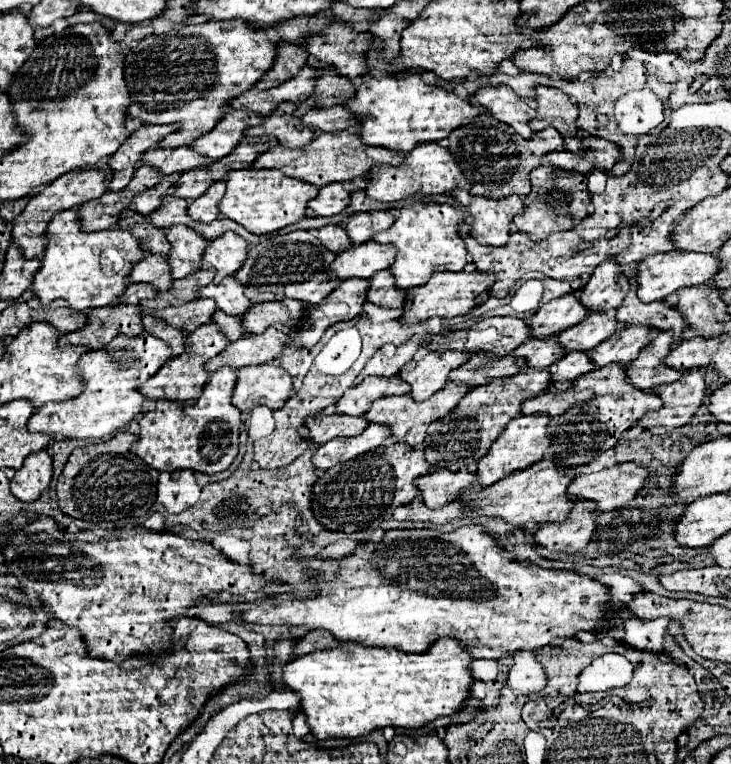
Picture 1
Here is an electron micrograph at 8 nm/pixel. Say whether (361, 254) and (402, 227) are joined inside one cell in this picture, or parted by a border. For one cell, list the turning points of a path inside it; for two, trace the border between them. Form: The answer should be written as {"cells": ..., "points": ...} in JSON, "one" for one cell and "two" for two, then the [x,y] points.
{"cells":"two","points":[[373,240],[381,244],[393,245],[397,249],[396,258],[394,259],[394,262],[392,263],[392,265],[390,265],[390,268],[388,270]]}

